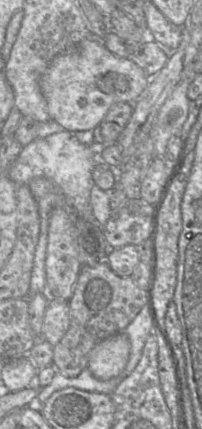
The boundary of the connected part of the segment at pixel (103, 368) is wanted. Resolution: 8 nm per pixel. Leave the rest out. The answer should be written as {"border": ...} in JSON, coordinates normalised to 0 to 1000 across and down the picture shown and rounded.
{"border":[[[619,774],[574,776],[490,797],[446,821],[431,860],[495,886],[609,872],[639,839],[649,802]]]}

